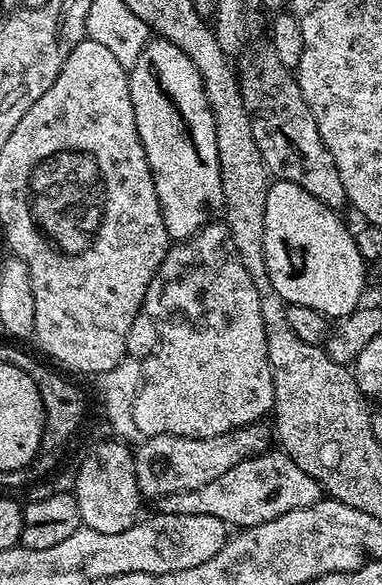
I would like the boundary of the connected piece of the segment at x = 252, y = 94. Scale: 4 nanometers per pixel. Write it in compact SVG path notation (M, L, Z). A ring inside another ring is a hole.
M263 47L243 63L242 69L240 65L238 82L252 123L252 136L256 139L256 147L260 147L260 155L271 178L296 183L328 208L345 210L348 202L344 179L340 179L332 151L326 149L320 127L304 99L304 91L298 86L295 70L284 67L280 55L276 55L273 49Z

